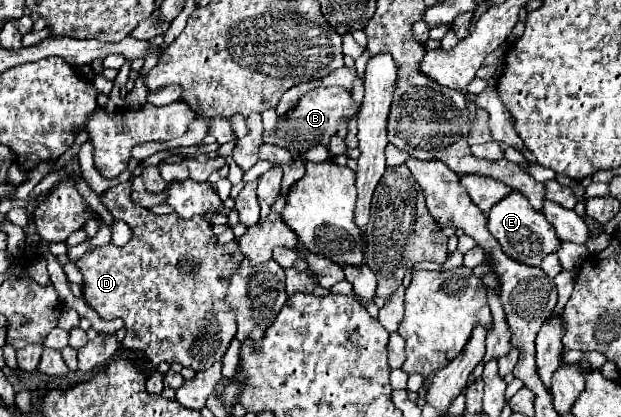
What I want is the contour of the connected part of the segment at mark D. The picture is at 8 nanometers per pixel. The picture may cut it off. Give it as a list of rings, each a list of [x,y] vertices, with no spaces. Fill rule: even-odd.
[[[130,183],[106,189],[104,193],[100,193],[100,201],[116,219],[128,223],[128,227],[132,229],[132,239],[124,247],[116,247],[112,243],[104,247],[94,247],[76,261],[84,275],[82,295],[86,303],[106,321],[114,317],[124,319],[124,347],[144,351],[144,355],[154,365],[160,365],[162,361],[178,361],[184,367],[202,371],[220,361],[232,337],[236,335],[236,315],[230,311],[224,297],[230,273],[244,259],[242,251],[238,247],[218,247],[212,225],[204,217],[158,217],[150,209],[134,205],[130,201]]]

